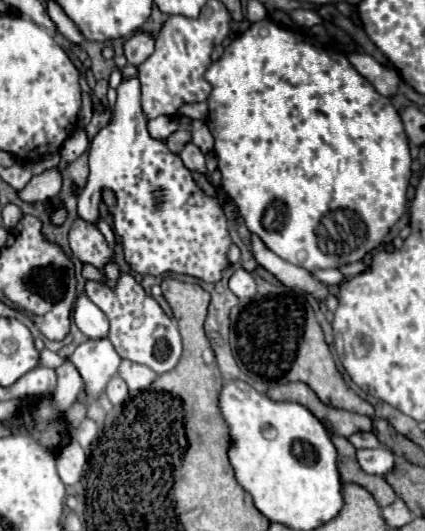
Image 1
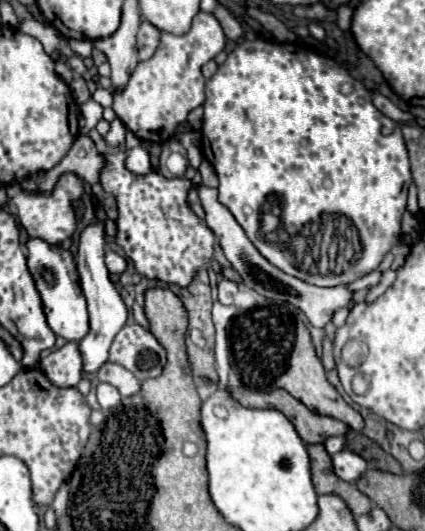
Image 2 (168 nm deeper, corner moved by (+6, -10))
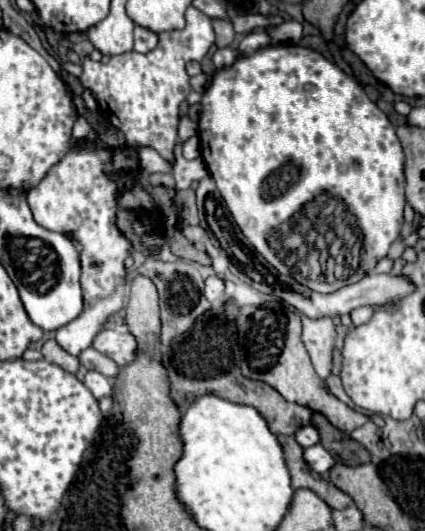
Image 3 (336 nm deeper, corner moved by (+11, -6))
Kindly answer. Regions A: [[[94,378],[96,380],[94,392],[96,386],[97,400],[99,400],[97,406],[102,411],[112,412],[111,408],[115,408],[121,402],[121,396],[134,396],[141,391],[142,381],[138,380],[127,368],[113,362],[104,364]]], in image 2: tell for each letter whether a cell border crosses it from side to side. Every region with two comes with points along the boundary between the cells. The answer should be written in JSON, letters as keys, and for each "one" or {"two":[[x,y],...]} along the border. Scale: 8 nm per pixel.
{"A":{"two":[[96,382],[104,381],[110,383],[121,395]]}}

